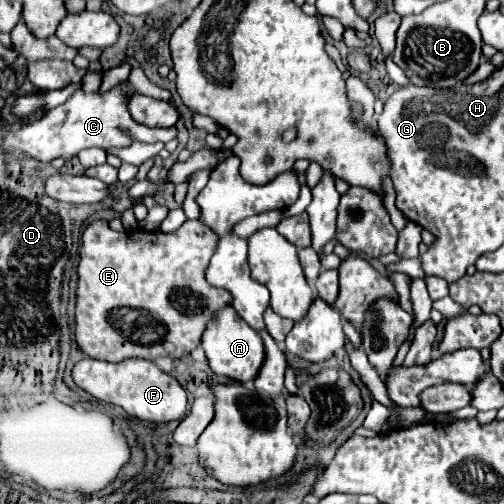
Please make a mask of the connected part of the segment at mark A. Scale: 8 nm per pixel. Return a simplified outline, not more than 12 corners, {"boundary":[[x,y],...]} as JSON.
{"boundary":[[218,311],[202,335],[210,369],[238,383],[264,365],[262,337]]}

